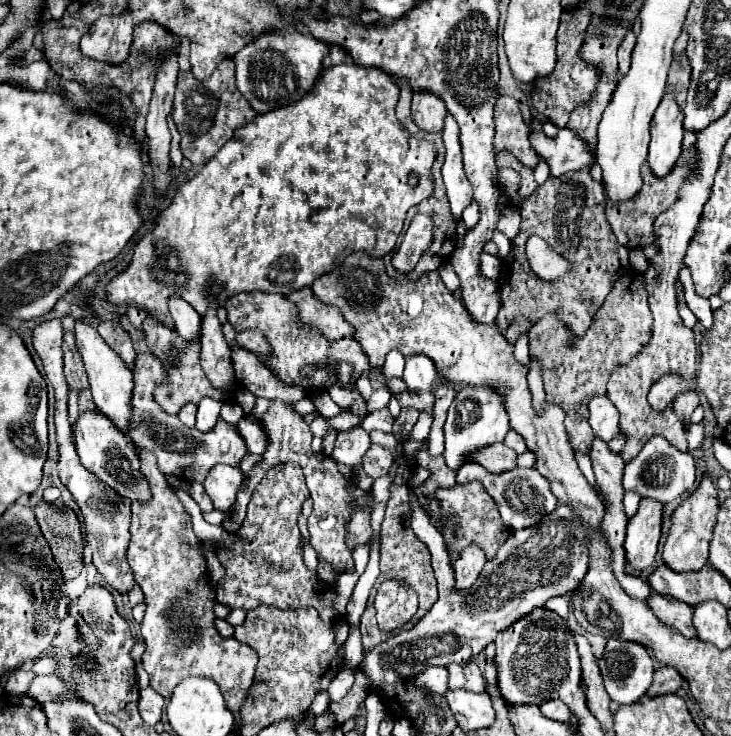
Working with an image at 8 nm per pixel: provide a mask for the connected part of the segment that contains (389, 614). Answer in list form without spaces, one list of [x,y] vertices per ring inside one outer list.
[[[386,580],[380,584],[374,598],[378,628],[392,632],[402,628],[416,614],[416,592],[398,580]]]

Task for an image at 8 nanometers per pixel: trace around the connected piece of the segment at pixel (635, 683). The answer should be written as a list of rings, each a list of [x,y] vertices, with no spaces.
[[[608,640],[606,650],[600,658],[600,672],[604,678],[604,688],[608,696],[618,704],[634,704],[640,700],[640,696],[646,694],[652,676],[654,676],[654,660],[650,658],[650,652],[634,642],[626,640]]]

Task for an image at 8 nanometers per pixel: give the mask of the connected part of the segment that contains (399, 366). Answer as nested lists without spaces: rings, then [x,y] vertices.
[[[396,350],[386,356],[386,362],[382,367],[382,372],[387,378],[401,378],[404,370],[404,356],[398,354]]]

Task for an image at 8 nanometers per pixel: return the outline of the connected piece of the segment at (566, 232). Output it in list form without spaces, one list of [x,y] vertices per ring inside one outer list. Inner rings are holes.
[[[590,168],[564,174],[558,180],[546,180],[534,194],[530,194],[530,198],[524,198],[520,204],[522,226],[516,238],[512,238],[512,274],[500,278],[504,285],[500,292],[500,312],[494,322],[510,344],[516,344],[516,340],[546,314],[556,314],[572,336],[582,336],[590,328],[592,316],[602,306],[614,282],[630,272],[628,250],[616,242],[604,216],[604,204],[606,196],[602,194],[602,182],[592,180]],[[532,234],[544,238],[554,252],[566,258],[572,266],[571,272],[552,282],[530,275],[526,256],[520,252],[516,254],[516,248],[524,248],[524,242]]]

